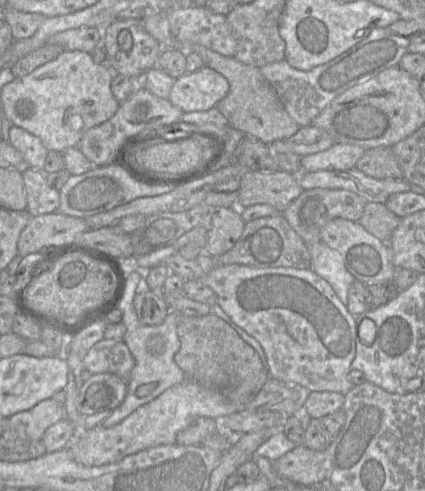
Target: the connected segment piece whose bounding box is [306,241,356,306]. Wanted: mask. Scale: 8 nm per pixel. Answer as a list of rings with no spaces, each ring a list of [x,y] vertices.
[[[322,241],[306,246],[311,255],[310,269],[331,285],[346,306],[349,287],[356,279],[345,267],[342,256]]]

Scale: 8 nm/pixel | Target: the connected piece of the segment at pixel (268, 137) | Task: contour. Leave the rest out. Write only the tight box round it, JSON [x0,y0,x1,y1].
[141,12,300,145]

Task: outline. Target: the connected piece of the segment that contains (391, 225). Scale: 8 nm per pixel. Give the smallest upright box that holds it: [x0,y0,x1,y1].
[359,202,401,242]

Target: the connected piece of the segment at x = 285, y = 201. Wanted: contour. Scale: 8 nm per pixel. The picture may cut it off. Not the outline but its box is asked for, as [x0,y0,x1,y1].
[237,170,303,212]

